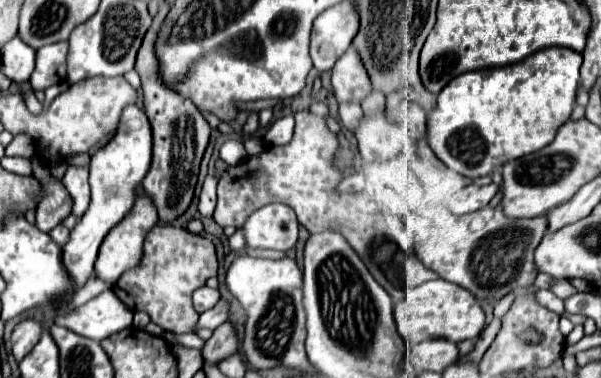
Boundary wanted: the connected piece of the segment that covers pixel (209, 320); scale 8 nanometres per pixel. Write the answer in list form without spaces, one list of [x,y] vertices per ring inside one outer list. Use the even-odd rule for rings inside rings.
[[[219,300],[215,308],[203,312],[193,328],[193,332],[199,332],[201,328],[209,328],[209,330],[215,330],[217,326],[221,326],[223,322],[227,320],[227,302],[225,300]]]

